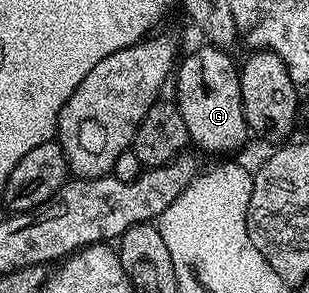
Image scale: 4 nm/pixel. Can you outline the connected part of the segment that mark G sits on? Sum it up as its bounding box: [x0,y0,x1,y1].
[175,43,251,153]

